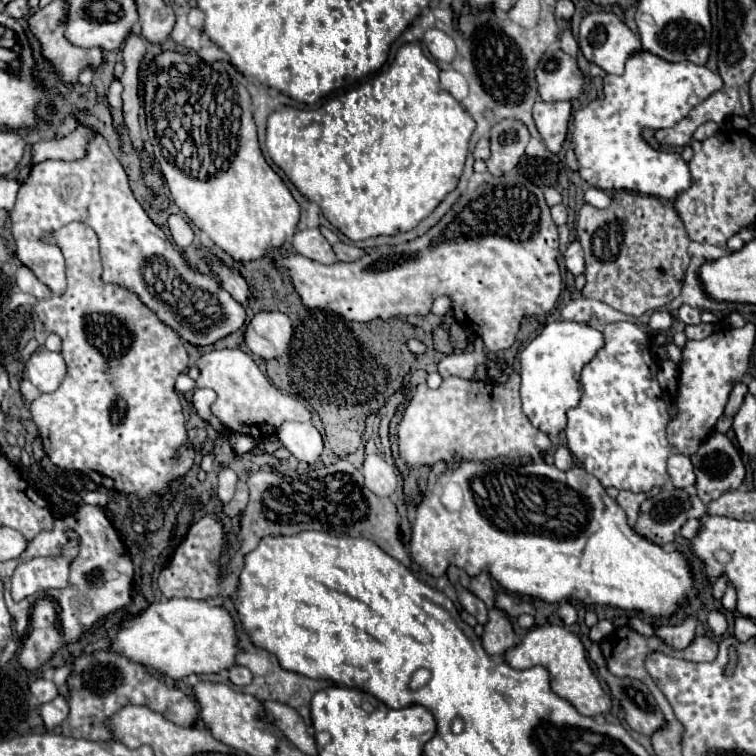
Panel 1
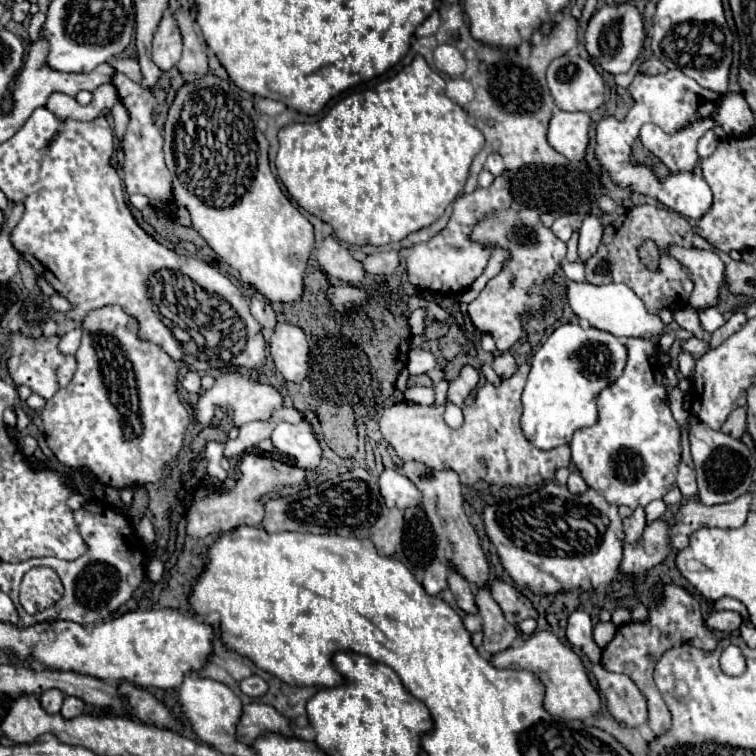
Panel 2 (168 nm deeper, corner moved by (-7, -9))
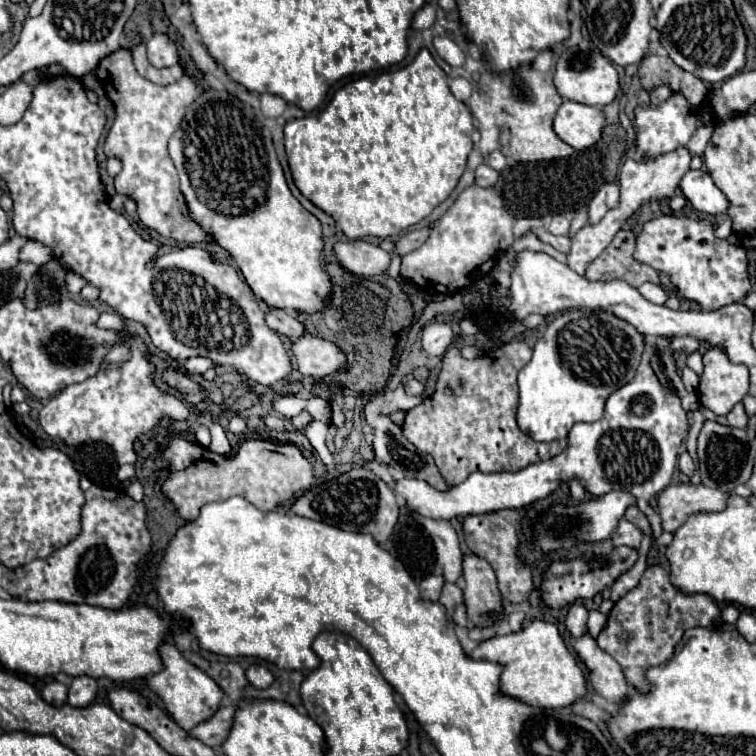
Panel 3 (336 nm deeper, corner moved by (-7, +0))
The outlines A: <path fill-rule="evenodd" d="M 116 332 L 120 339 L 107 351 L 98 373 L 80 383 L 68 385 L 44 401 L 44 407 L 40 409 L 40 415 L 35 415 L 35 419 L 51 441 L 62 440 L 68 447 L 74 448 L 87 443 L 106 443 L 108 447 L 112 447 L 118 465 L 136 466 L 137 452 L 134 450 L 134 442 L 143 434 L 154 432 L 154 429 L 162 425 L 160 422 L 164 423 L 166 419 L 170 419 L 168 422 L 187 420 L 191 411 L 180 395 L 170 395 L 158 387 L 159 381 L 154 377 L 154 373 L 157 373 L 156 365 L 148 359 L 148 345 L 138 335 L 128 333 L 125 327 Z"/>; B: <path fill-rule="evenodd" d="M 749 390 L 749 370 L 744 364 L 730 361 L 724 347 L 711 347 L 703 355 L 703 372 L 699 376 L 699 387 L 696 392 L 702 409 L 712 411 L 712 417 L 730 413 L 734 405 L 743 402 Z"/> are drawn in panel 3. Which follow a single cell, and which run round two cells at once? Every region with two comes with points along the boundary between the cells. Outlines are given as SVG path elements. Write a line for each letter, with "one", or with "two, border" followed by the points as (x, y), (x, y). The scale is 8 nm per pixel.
A: one
B: one

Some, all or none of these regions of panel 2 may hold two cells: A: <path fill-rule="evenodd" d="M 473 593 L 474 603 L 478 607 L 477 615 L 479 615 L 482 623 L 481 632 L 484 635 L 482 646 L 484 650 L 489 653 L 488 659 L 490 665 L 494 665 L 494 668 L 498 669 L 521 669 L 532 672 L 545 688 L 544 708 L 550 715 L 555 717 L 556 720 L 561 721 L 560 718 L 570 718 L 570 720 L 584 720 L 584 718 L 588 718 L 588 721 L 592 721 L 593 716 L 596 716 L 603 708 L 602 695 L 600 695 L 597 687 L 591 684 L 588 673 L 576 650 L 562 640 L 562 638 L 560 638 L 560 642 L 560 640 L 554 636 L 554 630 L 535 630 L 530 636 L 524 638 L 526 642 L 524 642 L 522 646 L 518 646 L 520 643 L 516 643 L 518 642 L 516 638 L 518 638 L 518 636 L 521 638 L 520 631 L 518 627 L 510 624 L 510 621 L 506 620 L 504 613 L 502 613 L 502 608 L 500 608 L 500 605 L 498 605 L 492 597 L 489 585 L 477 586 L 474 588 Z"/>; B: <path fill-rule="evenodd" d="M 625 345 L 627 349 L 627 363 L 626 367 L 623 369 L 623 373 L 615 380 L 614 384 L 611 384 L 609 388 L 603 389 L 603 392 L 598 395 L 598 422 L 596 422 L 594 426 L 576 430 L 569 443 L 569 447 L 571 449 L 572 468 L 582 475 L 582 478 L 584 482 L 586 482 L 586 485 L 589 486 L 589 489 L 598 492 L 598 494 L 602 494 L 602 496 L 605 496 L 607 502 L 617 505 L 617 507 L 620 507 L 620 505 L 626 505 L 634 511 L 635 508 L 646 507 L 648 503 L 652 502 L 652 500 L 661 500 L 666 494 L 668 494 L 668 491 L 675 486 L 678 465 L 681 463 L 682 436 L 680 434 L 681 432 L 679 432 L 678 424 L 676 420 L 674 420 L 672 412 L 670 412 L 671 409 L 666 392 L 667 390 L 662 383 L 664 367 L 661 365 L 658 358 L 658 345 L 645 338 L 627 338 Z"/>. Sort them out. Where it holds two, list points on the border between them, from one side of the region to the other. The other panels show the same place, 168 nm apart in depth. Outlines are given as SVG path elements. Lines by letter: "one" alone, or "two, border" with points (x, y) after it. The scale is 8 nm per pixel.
A: two, border (516, 643), (502, 650), (489, 656)
B: one

